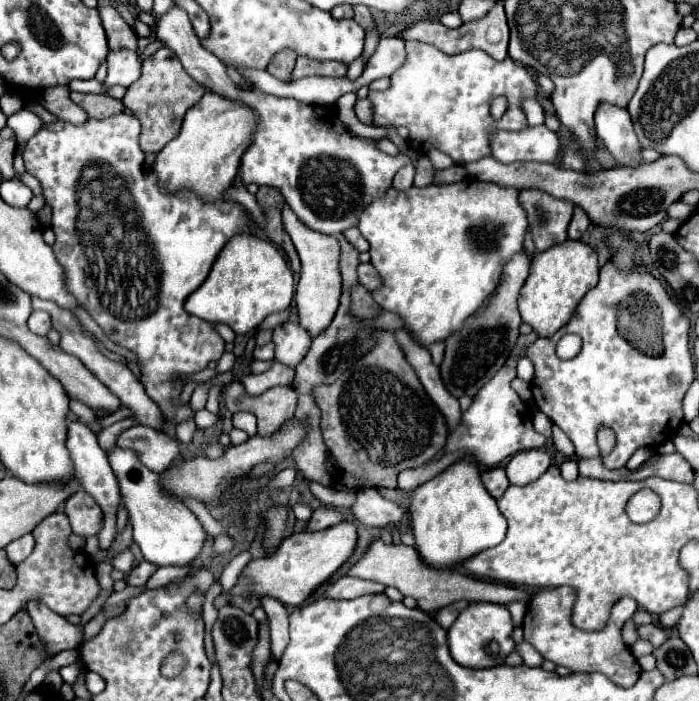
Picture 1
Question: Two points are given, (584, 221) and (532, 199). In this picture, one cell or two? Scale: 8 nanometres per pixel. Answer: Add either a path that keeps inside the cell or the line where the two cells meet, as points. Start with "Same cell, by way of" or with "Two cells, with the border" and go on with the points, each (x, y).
Two cells, with the border (569, 239), (567, 231), (575, 207)

